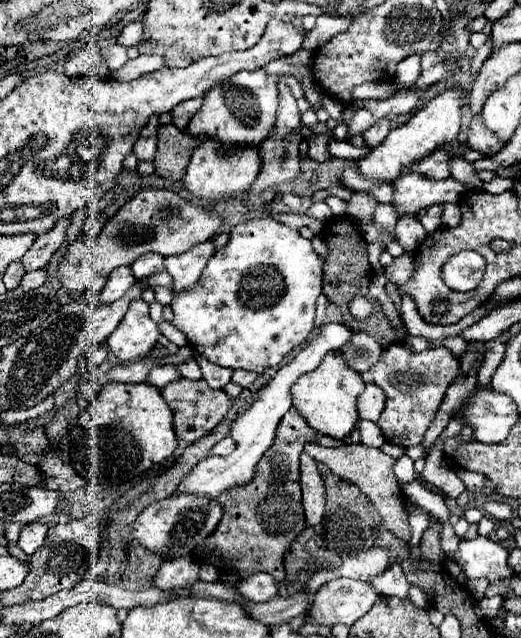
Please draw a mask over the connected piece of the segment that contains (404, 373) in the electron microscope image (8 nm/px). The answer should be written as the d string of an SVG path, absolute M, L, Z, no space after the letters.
M402 343L388 345L388 349L382 351L380 361L370 369L370 377L372 383L386 393L386 407L378 419L378 425L384 431L388 443L402 447L422 443L422 437L434 419L448 385L458 375L458 365L460 363L450 355L446 347L414 353L406 343Z

